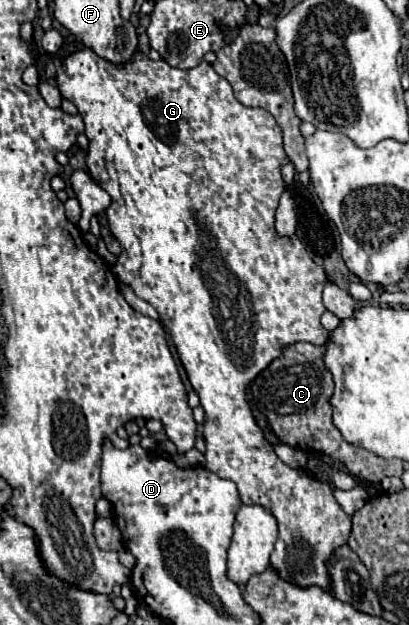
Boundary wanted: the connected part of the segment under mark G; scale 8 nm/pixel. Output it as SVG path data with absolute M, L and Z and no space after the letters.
M77 50L67 60L63 60L62 65L56 71L56 83L59 92L63 98L71 100L79 114L83 116L85 122L85 136L89 138L89 150L85 156L87 168L91 178L111 196L111 204L105 210L107 220L109 220L109 230L111 234L119 240L123 254L119 254L117 264L115 264L115 274L119 276L121 282L129 284L133 292L147 300L157 312L159 320L163 322L165 330L171 334L171 340L177 348L179 360L187 372L187 378L197 392L201 400L201 408L205 410L205 422L203 422L203 438L207 444L205 458L207 458L207 470L219 474L221 478L229 478L237 484L241 502L247 506L259 504L263 506L269 514L275 516L279 524L279 536L275 542L275 550L271 554L271 568L285 580L295 586L319 586L321 590L331 592L331 572L329 572L329 560L333 558L335 550L339 546L345 546L351 534L351 516L343 512L343 508L337 504L333 496L333 488L327 482L311 478L307 472L301 468L291 468L287 466L273 450L273 446L267 442L263 436L263 430L255 422L249 402L247 402L247 386L275 360L279 354L283 354L283 348L287 344L297 344L297 342L309 342L309 344L325 344L329 340L329 332L321 326L319 318L325 312L323 306L323 286L331 282L331 276L327 270L317 266L305 252L305 246L301 240L287 240L281 238L275 230L275 210L277 202L285 190L283 178L281 178L281 166L289 162L289 158L283 152L283 140L281 140L281 128L275 122L275 118L263 110L263 108L247 108L239 104L233 96L233 90L225 78L221 78L211 64L201 62L199 66L191 70L179 70L171 68L165 60L153 62L145 54L137 52L133 64L127 64L123 68L117 68L105 60L101 60L95 52L91 50Z

